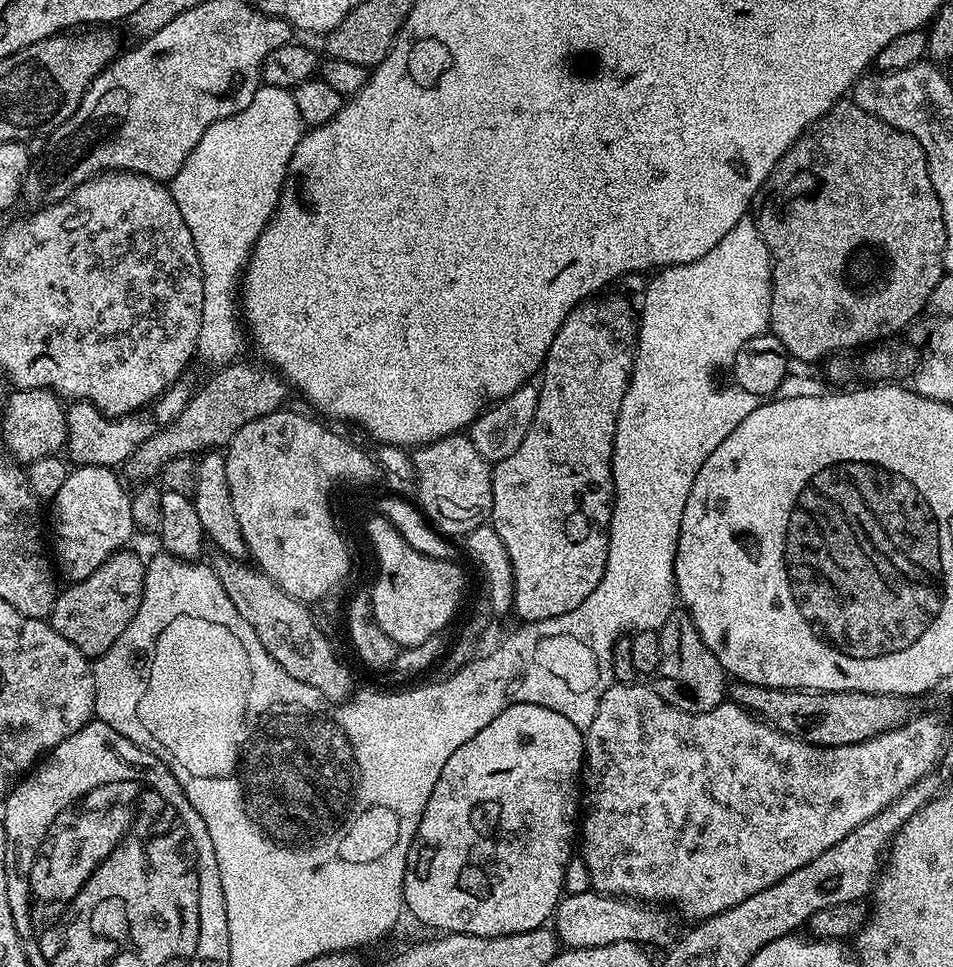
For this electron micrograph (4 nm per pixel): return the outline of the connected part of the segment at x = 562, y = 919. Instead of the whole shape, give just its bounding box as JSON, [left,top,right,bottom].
[554,890,673,949]

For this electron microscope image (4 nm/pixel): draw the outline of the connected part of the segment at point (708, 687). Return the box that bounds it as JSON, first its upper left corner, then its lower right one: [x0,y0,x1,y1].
[658,610,726,712]

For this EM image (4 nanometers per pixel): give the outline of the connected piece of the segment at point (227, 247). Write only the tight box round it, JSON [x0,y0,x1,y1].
[170,91,306,370]

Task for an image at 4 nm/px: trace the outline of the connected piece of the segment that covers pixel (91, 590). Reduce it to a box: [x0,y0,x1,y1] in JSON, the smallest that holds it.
[50,550,145,658]

